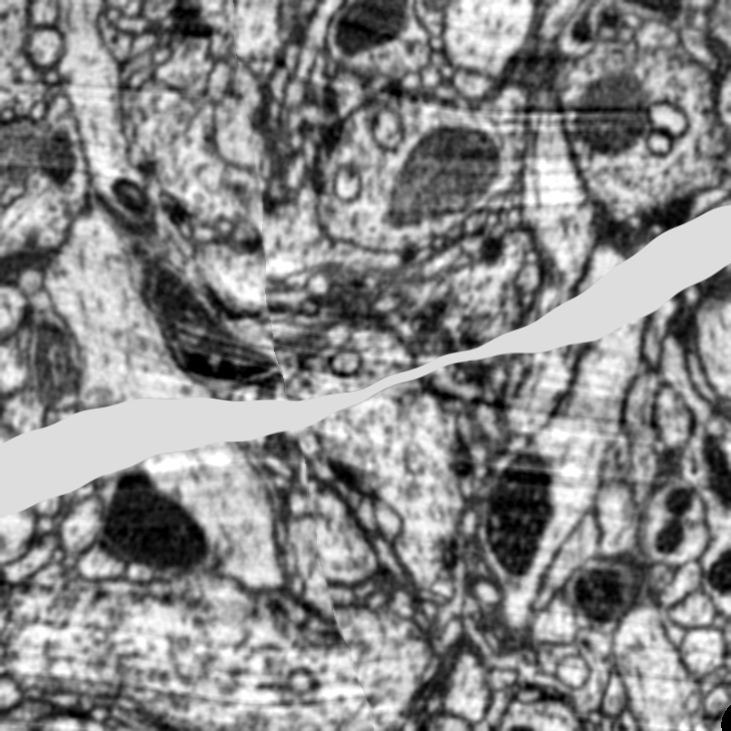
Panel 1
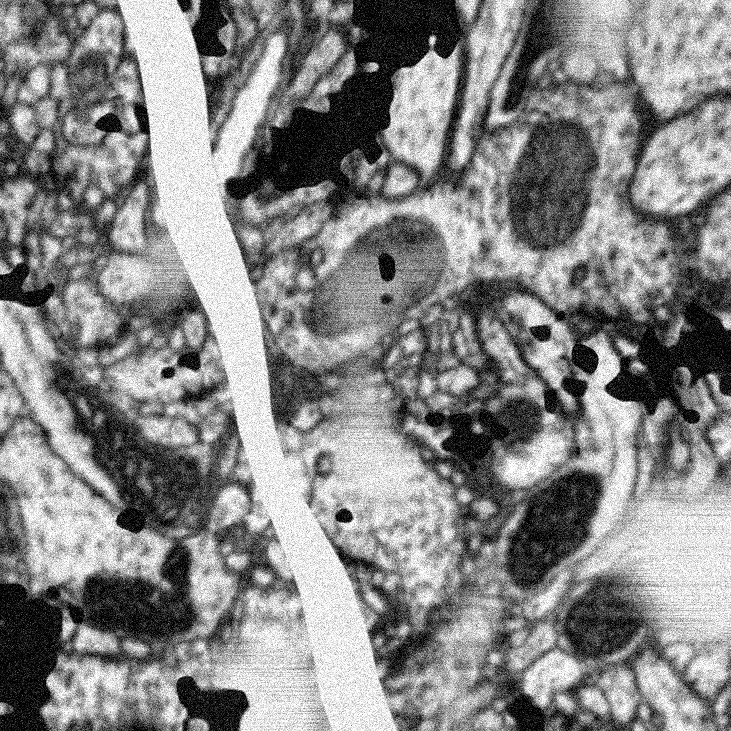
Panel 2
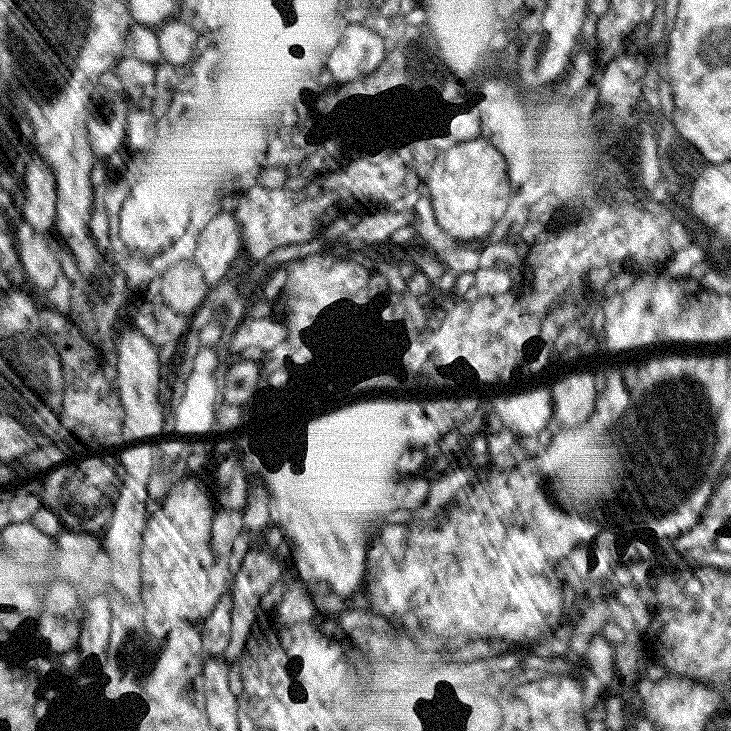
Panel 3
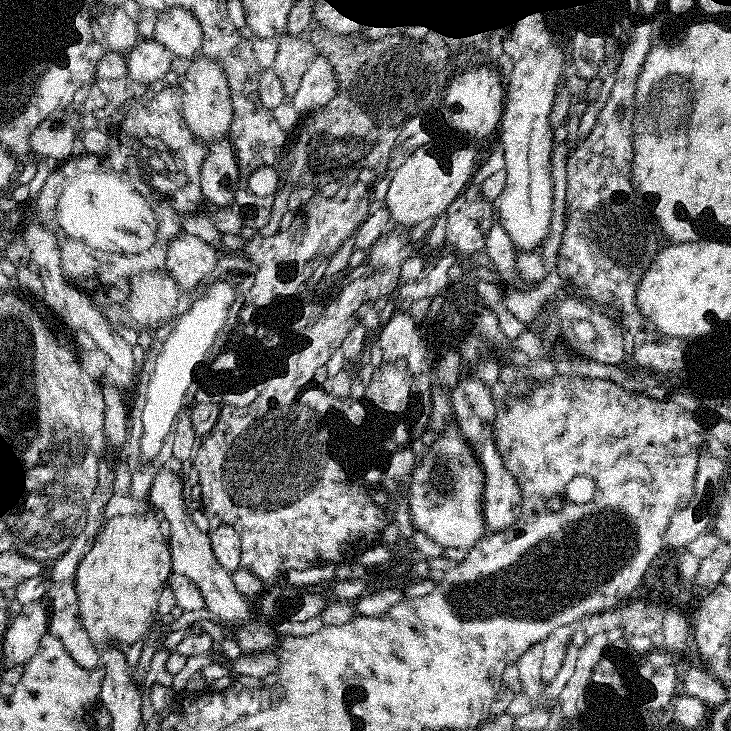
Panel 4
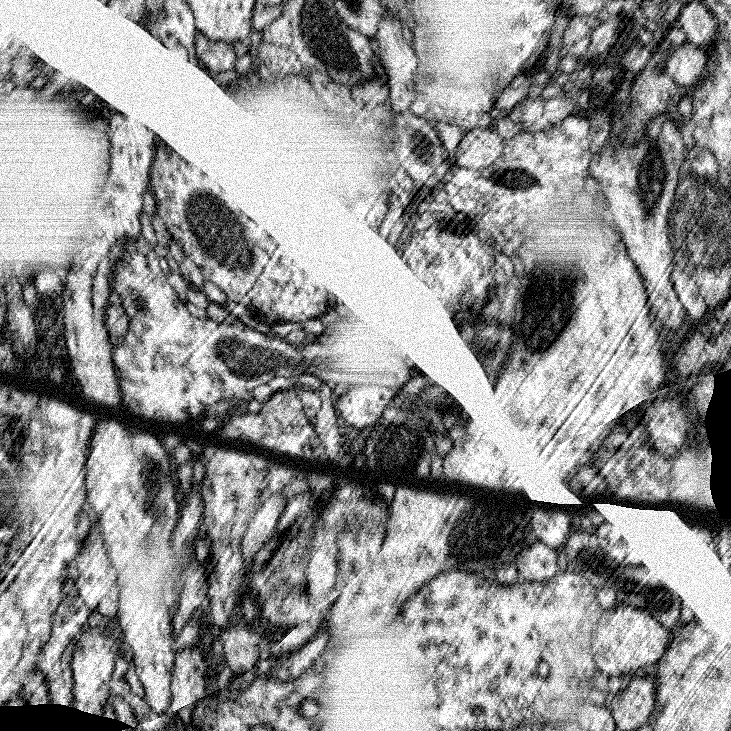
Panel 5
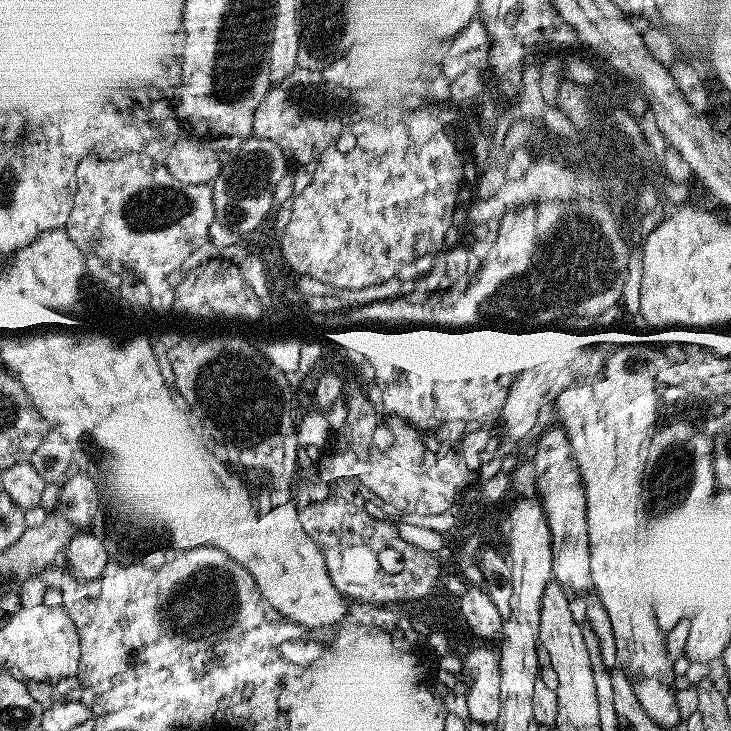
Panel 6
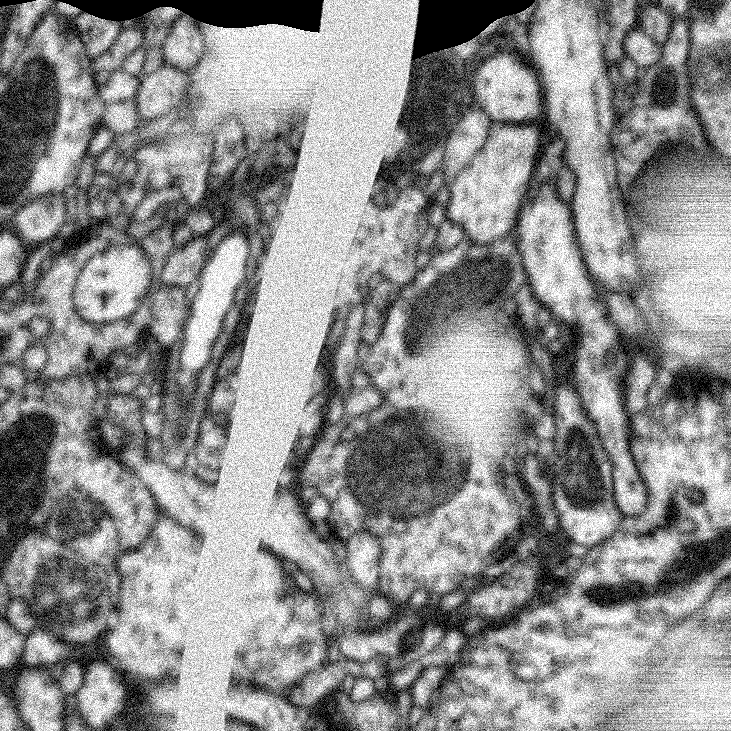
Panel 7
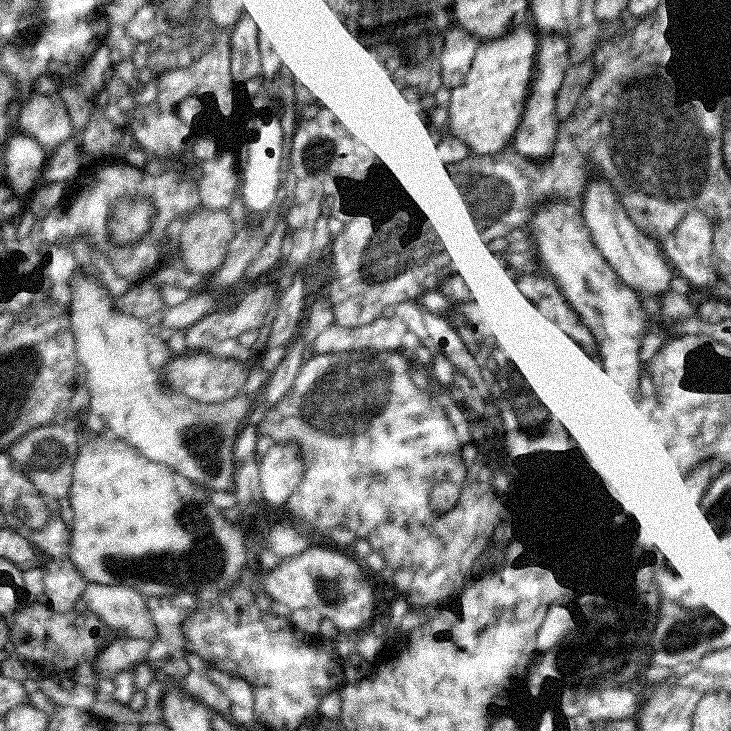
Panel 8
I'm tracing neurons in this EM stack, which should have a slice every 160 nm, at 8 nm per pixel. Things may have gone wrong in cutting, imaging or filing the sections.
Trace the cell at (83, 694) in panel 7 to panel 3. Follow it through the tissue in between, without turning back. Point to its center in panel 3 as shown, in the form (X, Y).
(94, 636)

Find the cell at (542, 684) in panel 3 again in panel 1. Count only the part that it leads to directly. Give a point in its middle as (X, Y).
(548, 728)

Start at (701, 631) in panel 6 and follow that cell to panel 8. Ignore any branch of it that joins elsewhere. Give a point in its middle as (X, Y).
(714, 715)

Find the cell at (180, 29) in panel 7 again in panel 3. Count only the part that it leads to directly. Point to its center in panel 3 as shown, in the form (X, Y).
(210, 2)

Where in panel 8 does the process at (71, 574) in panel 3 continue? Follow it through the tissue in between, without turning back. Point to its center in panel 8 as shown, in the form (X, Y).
(7, 544)

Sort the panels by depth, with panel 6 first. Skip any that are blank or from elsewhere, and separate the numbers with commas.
6, 5, 1, 2, 8, 7, 4, 3

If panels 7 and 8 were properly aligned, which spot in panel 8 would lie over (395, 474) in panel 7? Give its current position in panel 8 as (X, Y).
(330, 407)

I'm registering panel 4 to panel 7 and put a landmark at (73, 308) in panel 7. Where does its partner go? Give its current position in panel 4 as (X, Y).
(58, 213)

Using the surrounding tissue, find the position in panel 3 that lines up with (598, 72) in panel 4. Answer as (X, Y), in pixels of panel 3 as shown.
(639, 20)

